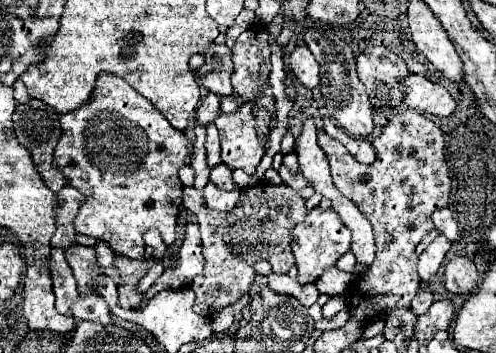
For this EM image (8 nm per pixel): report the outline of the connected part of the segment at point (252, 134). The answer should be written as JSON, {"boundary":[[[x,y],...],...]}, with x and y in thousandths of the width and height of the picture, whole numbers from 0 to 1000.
{"boundary":[[[508,289],[488,295],[484,312],[468,323],[444,323],[431,351],[444,374],[448,459],[468,482],[488,476],[492,487],[512,493],[532,442],[532,419],[516,380]]]}

